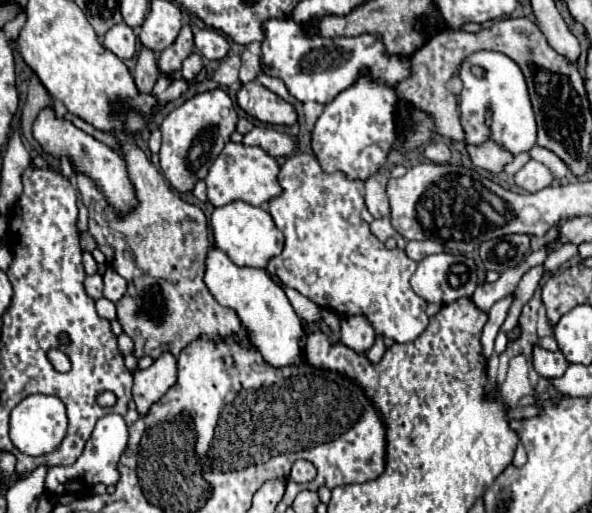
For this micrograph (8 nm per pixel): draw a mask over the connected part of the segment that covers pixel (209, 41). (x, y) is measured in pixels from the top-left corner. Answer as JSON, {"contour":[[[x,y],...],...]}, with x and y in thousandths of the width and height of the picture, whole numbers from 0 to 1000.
{"contour":[[[336,58],[329,66],[329,94],[350,117],[377,117],[387,101],[387,82],[367,58]]]}

